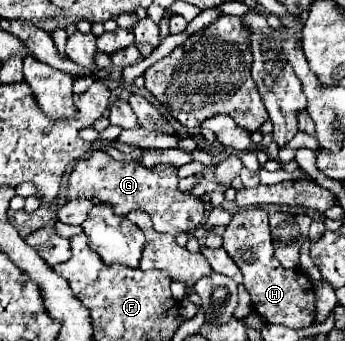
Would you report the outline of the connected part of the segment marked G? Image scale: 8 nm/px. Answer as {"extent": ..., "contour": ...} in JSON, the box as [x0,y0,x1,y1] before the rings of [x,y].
{"extent":[67,150,203,234],"contour":[[[93,150],[93,154],[87,160],[79,160],[69,174],[67,182],[67,202],[77,198],[91,198],[101,200],[113,206],[117,214],[127,214],[131,210],[145,210],[151,214],[153,228],[157,232],[177,234],[193,230],[203,222],[203,202],[201,198],[187,194],[181,194],[177,190],[177,170],[169,164],[157,164],[153,170],[147,170],[141,162],[117,162],[103,150]]]}

